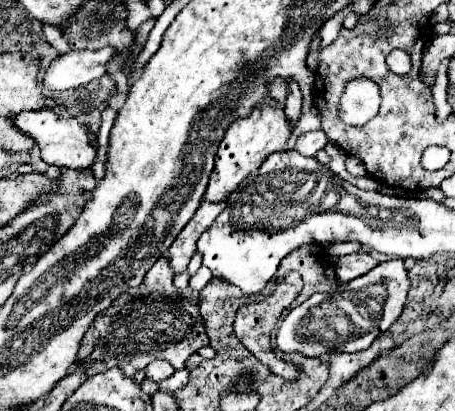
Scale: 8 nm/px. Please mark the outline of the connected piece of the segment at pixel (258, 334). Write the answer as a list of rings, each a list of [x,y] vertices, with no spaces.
[[[296,271],[289,273],[283,282],[275,288],[275,292],[273,292],[271,296],[267,296],[267,298],[261,300],[261,302],[255,302],[255,304],[241,306],[241,308],[237,310],[235,324],[233,324],[233,330],[235,330],[237,338],[243,342],[243,346],[245,346],[249,352],[253,352],[271,372],[275,372],[277,376],[281,376],[281,378],[285,378],[285,380],[297,380],[297,376],[301,376],[301,366],[277,358],[277,354],[275,354],[273,348],[271,348],[271,330],[273,330],[273,326],[277,324],[277,320],[279,320],[279,316],[283,314],[283,310],[298,297],[302,288],[303,281],[300,274]]]

